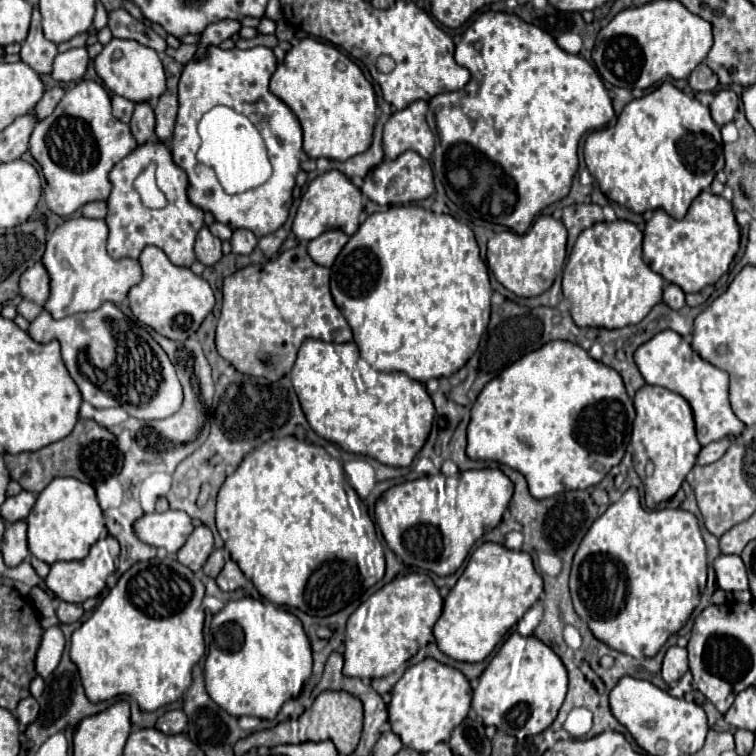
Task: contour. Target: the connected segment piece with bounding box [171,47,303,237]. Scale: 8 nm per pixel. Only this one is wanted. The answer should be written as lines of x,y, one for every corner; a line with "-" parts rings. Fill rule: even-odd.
209,47
209,53
203,61
195,63
189,61
183,69
183,75
179,79
179,115
177,115
177,123
175,123
175,131
171,137
171,153
173,159
179,167
183,167
189,175
189,201
197,207
201,207
203,211
213,213
215,221
225,223
231,229
249,229
253,231
257,237
269,235
273,231
277,231
289,217
289,207
293,203
293,187
295,187
295,175
299,171
299,157
303,153
303,141
301,141
301,125
297,121
297,117
293,115
293,111
277,97
271,93
269,89
269,79
277,69
277,59
273,55
273,51
269,47
253,47
253,49
231,49
231,51
223,51
221,47
-
213,105
229,105
233,111
249,117
259,133
263,135
265,141
265,149
269,155
269,161
273,165
273,175
269,177
269,181
265,181
263,185
249,189
245,193
239,195
229,195
223,191
223,187
217,181
217,175
213,173
213,169
209,169
207,165
201,165
195,157
197,153
197,121
201,121
201,113
207,113
209,109
213,109

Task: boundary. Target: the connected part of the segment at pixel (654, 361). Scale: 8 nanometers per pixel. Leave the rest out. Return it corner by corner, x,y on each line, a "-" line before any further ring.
665,329
653,335
647,343
639,345
639,349
635,351
635,363
649,385
661,385
673,393
683,395
689,401
695,415
697,439
701,445
719,441
725,435
739,435
743,431
743,423
735,417
727,399
729,375
723,369
711,365
709,361
703,361
693,351
689,341
679,333

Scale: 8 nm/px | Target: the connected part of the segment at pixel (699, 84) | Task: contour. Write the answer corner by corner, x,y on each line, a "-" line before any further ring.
701,63
695,67
695,71
689,75
689,85
693,91
713,91
717,89
717,75
709,69
707,63

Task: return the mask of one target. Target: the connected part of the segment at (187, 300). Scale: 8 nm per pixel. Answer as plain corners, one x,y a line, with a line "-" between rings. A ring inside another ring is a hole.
149,245
141,251
139,263
143,267
143,279
129,291
131,313
141,323
153,327
159,335
173,341
185,341
199,329
215,305
215,295
209,283
195,275
189,267
173,265
169,257
155,245

